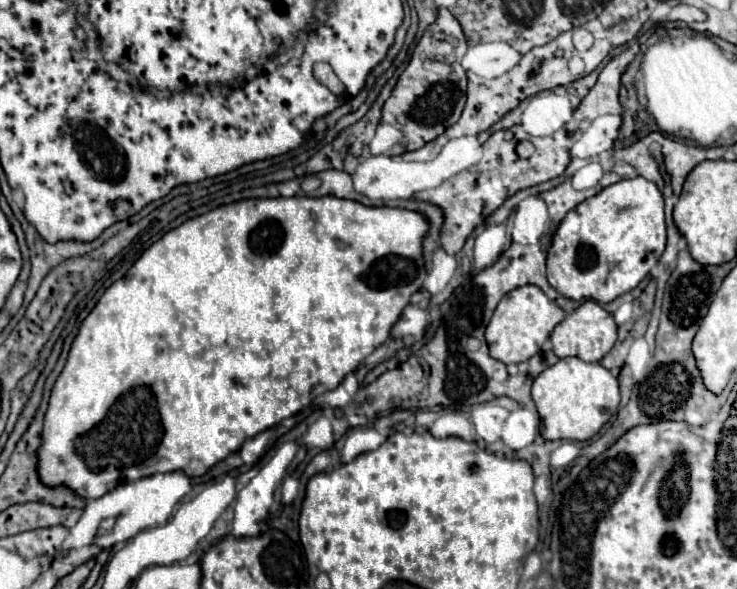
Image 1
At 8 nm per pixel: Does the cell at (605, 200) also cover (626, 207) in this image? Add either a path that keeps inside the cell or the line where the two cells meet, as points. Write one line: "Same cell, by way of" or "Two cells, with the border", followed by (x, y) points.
Same cell, by way of (615, 198)

